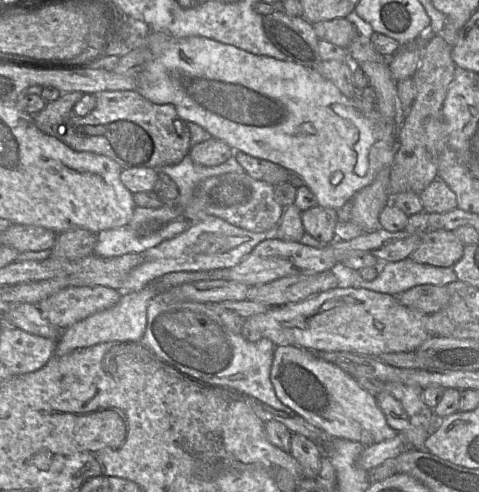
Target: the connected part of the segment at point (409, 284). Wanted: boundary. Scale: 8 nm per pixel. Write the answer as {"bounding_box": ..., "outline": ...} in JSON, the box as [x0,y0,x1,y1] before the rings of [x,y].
{"bounding_box":[352,257,458,296],"outline":[[[410,257],[397,262],[381,262],[375,279],[366,281],[352,269],[352,288],[368,289],[397,296],[418,285],[447,286],[458,278],[453,267],[435,267],[420,264]]]}

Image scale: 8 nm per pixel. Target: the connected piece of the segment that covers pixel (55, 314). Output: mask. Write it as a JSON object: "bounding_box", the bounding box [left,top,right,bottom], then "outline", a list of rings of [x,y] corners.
{"bounding_box":[41,286,121,330],"outline":[[[106,286],[67,287],[41,301],[41,315],[64,330],[73,324],[117,304],[121,293]]]}

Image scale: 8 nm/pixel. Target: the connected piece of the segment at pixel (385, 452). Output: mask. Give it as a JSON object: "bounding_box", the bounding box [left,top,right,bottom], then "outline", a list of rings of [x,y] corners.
{"bounding_box":[357,433,409,471],"outline":[[[397,433],[391,439],[367,446],[360,453],[357,464],[366,471],[381,465],[389,458],[395,458],[409,449],[405,437]]]}

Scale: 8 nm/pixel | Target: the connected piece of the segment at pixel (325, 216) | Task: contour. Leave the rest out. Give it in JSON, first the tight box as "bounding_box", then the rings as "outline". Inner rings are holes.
{"bounding_box":[301,204,338,245],"outline":[[[317,204],[302,211],[301,219],[305,232],[323,245],[331,244],[336,240],[334,232],[338,222],[336,210]]]}

